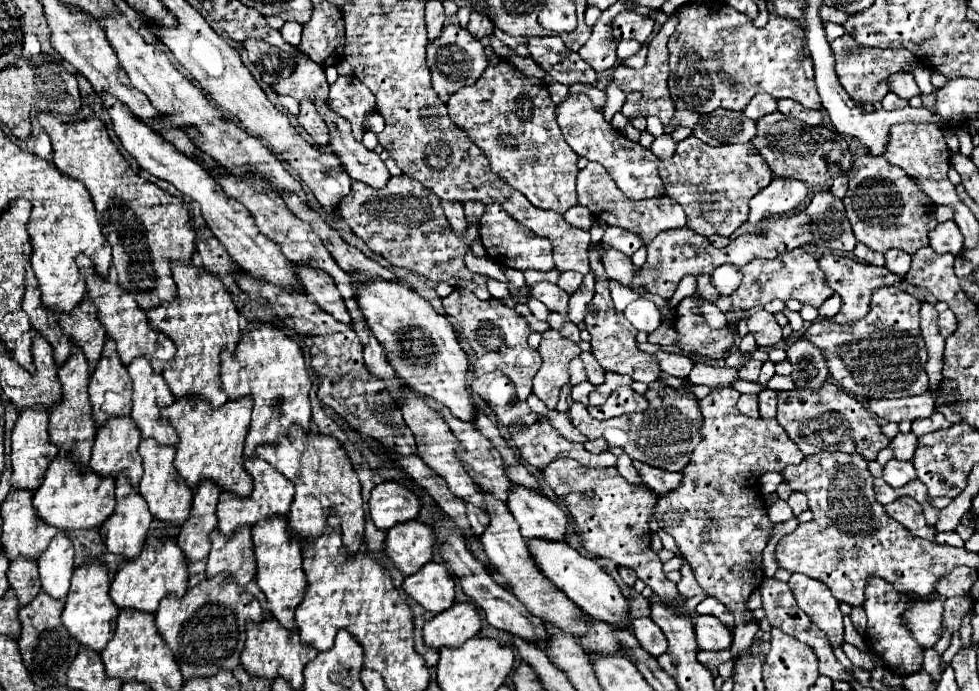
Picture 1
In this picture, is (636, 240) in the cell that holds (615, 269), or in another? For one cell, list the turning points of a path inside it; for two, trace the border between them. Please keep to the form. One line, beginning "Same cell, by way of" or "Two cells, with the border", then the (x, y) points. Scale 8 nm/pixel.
Two cells, with the border (602, 242), (613, 246), (613, 248), (631, 258)

